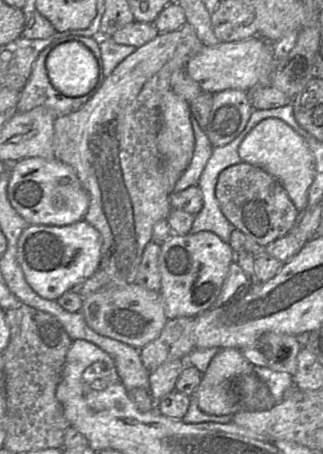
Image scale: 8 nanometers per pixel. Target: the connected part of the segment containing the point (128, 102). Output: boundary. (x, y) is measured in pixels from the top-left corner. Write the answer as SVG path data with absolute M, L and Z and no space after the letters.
M185 23L180 28L166 33L159 33L154 39L137 48L133 53L120 62L113 72L104 78L100 87L89 98L89 100L78 110L56 117L54 122L53 147L56 159L71 166L78 175L83 188L89 195L89 207L84 216L84 220L92 225L101 235L101 264L108 276L107 285L125 285L135 283L138 268L142 260L142 255L146 245L153 239L153 226L162 219L166 219L172 210L170 203L170 193L164 183L163 167L160 153L157 148L156 138L161 125L161 104L164 95L171 90L170 78L174 71L185 68L188 61L204 47L198 38L194 28Z

